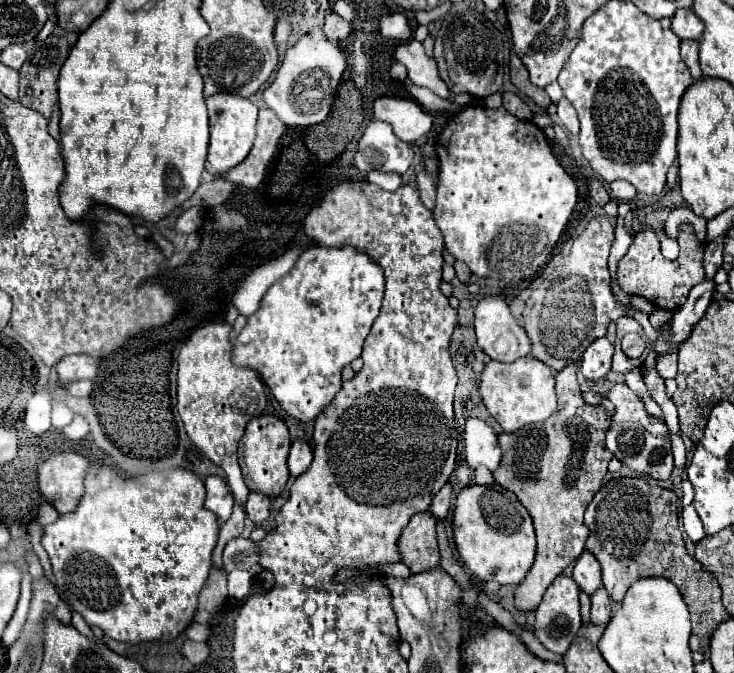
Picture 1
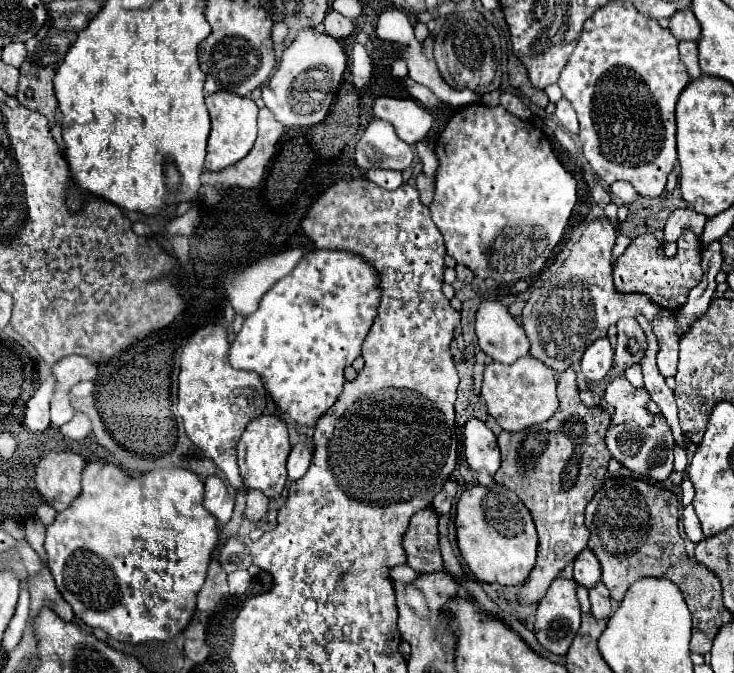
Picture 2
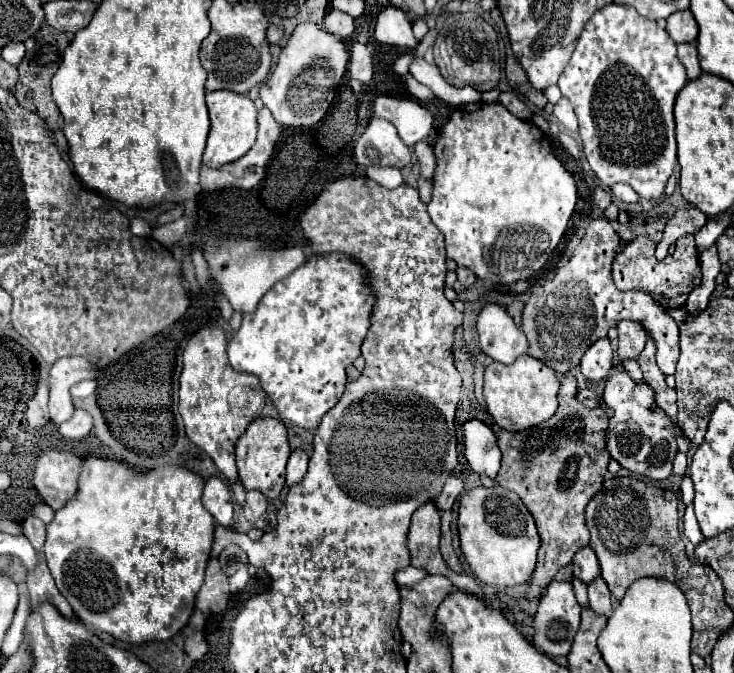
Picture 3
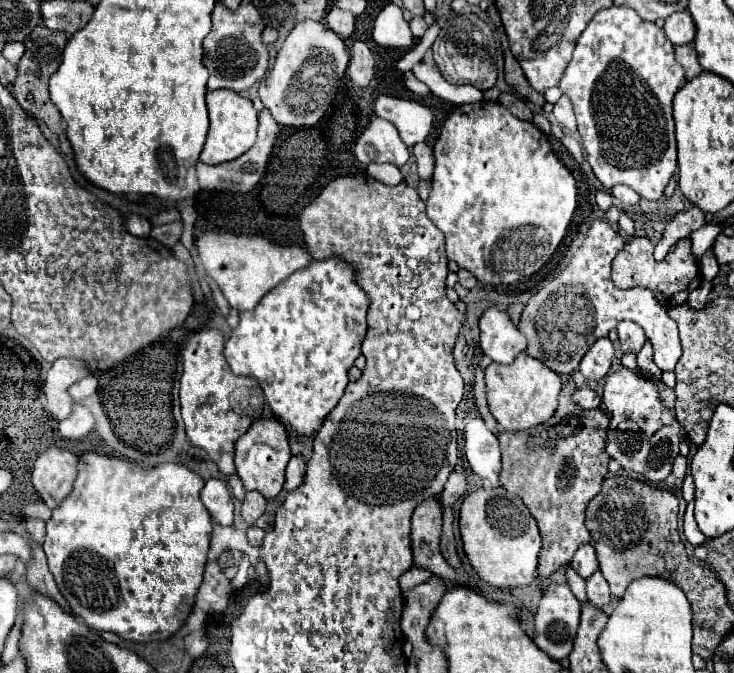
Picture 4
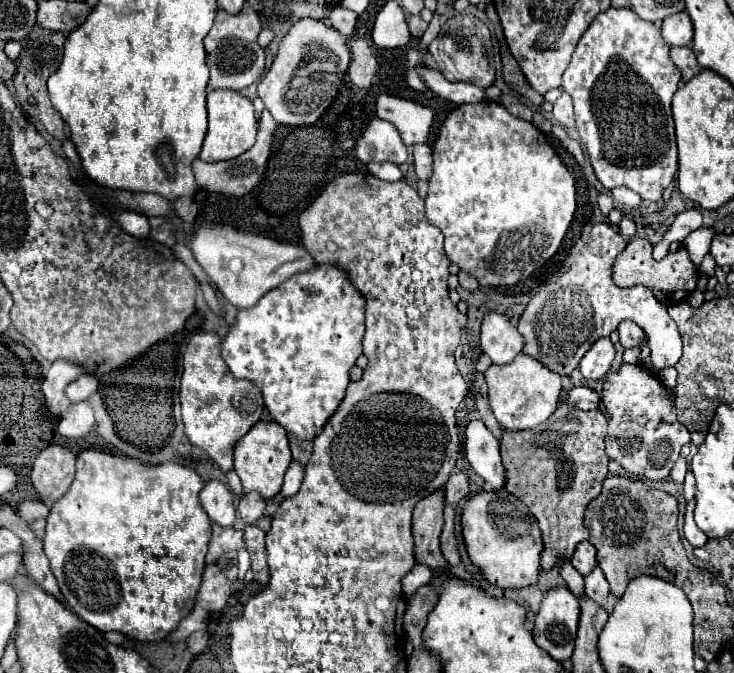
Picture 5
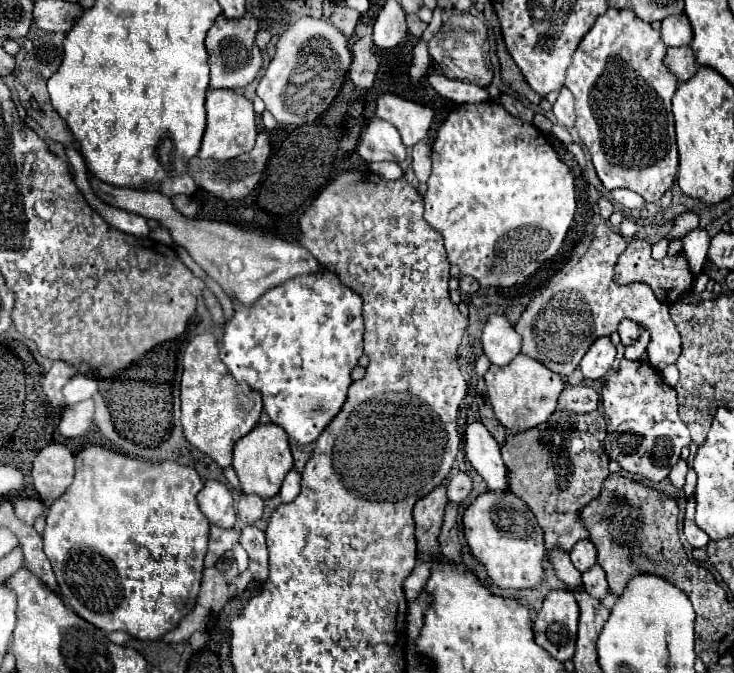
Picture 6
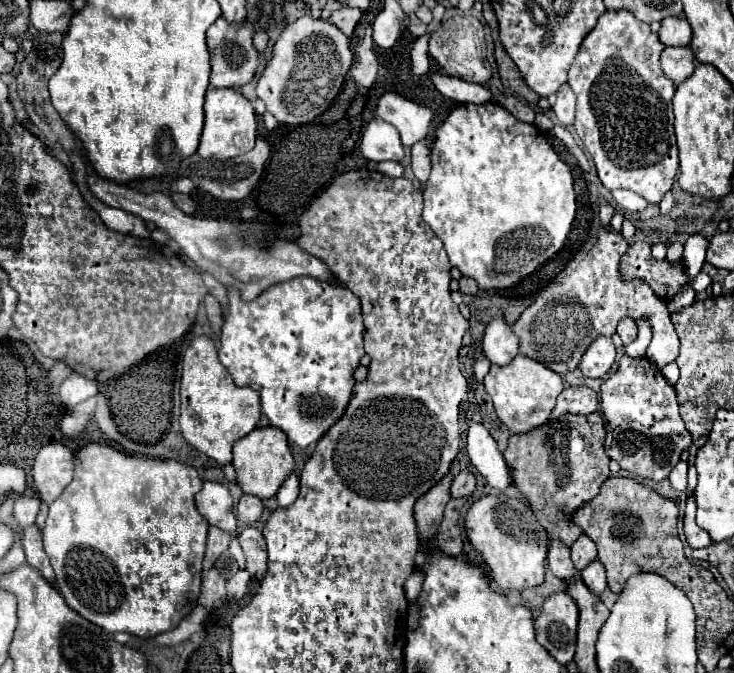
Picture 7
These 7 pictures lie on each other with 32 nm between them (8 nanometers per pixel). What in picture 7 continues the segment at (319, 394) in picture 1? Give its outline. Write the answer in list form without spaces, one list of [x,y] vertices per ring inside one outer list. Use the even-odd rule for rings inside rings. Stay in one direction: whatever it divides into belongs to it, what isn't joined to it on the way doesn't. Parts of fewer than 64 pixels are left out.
[[[298,276],[298,278],[292,278],[292,280],[286,280],[286,282],[280,282],[280,284],[272,284],[270,288],[266,288],[260,296],[256,296],[254,300],[246,300],[240,296],[240,290],[238,288],[232,288],[228,286],[226,288],[226,294],[228,294],[228,310],[224,314],[224,326],[222,326],[222,336],[220,336],[220,348],[218,348],[218,356],[220,356],[220,362],[224,364],[224,368],[230,372],[232,380],[236,386],[248,386],[252,390],[256,390],[260,394],[260,406],[262,406],[262,414],[268,418],[270,426],[276,426],[280,428],[286,436],[288,436],[288,442],[290,444],[296,444],[300,450],[306,450],[308,446],[316,444],[344,414],[350,398],[352,398],[352,388],[354,388],[354,368],[358,368],[360,364],[360,358],[364,354],[364,346],[362,346],[362,336],[364,336],[364,324],[362,324],[362,310],[360,310],[360,300],[356,294],[352,294],[350,290],[342,290],[342,288],[332,288],[332,286],[326,286],[310,276]]]

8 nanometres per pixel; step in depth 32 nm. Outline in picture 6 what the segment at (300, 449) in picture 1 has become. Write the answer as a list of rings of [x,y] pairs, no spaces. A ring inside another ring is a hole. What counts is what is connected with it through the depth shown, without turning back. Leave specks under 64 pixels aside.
[[[294,468],[294,470],[288,472],[288,476],[286,476],[286,480],[284,480],[284,484],[282,484],[280,492],[278,492],[280,502],[286,502],[286,504],[292,502],[298,496],[298,492],[300,492],[300,474]]]

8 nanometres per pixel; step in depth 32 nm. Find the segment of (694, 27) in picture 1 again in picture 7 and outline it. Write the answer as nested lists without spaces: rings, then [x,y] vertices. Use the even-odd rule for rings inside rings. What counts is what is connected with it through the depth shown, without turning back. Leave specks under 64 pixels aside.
[[[672,16],[672,18],[664,18],[660,22],[658,36],[664,46],[688,46],[692,32],[690,32],[690,24],[684,16],[680,16],[680,18]]]

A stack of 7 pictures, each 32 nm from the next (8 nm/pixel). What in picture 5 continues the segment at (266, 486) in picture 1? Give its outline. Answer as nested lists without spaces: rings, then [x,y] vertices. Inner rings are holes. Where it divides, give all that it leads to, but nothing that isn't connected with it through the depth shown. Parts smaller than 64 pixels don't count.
[[[258,422],[246,436],[236,442],[234,448],[234,470],[242,480],[244,492],[260,492],[260,496],[274,498],[280,488],[286,470],[292,464],[292,454],[288,446],[286,430],[276,422]]]

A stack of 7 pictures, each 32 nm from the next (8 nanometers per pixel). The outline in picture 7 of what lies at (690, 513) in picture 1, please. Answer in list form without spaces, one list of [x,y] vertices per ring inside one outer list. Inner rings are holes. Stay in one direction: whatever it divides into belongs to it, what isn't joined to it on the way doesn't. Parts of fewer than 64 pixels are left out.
[[[690,494],[686,500],[686,510],[684,510],[684,534],[686,540],[690,544],[690,548],[704,548],[708,544],[712,544],[708,532],[704,532],[698,524],[696,524],[696,500]]]

